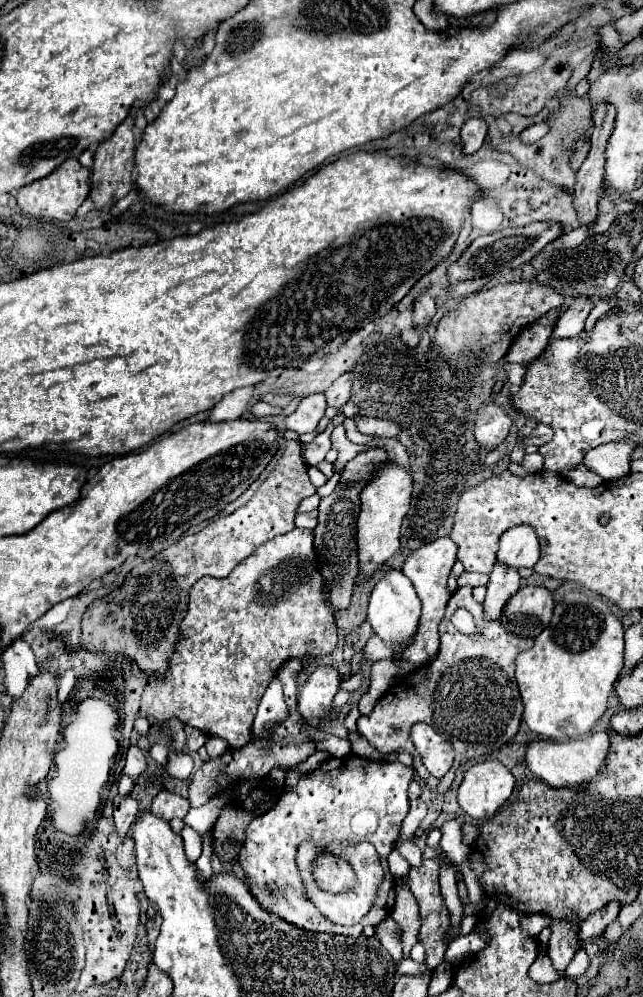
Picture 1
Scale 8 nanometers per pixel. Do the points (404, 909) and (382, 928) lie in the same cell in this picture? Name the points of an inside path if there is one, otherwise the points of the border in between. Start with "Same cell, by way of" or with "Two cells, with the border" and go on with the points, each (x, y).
Two cells, with the border (375, 928), (381, 921), (390, 916), (395, 920), (395, 923), (399, 924), (399, 927), (402, 929), (403, 958)

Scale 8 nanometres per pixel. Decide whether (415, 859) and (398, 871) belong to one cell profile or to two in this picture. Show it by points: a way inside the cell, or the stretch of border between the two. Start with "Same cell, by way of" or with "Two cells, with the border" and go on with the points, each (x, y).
Two cells, with the border (397, 849), (399, 850), (399, 853), (402, 856), (404, 856), (406, 860), (409, 862), (410, 867)

